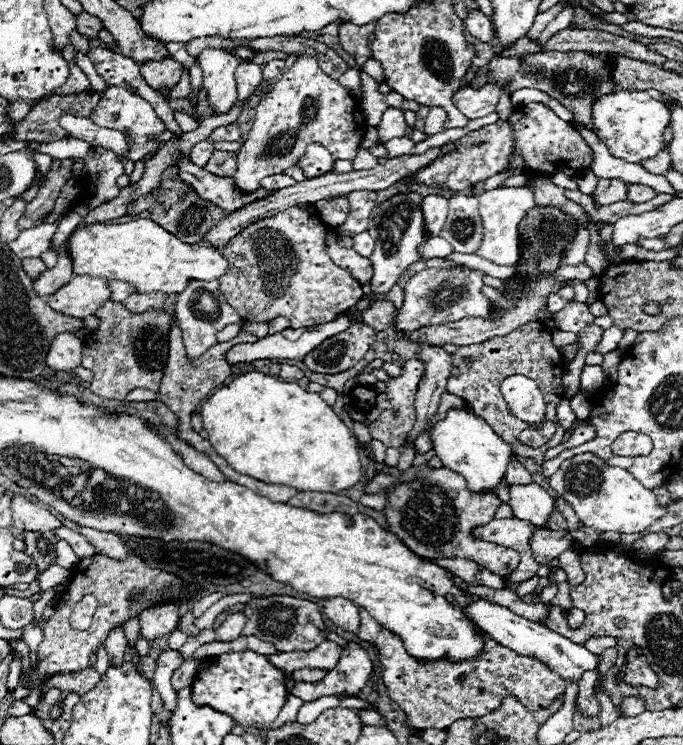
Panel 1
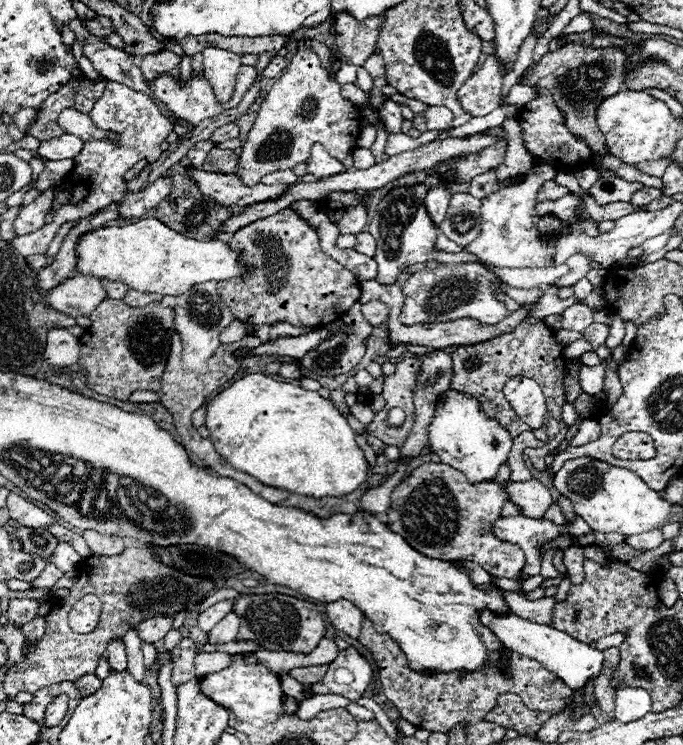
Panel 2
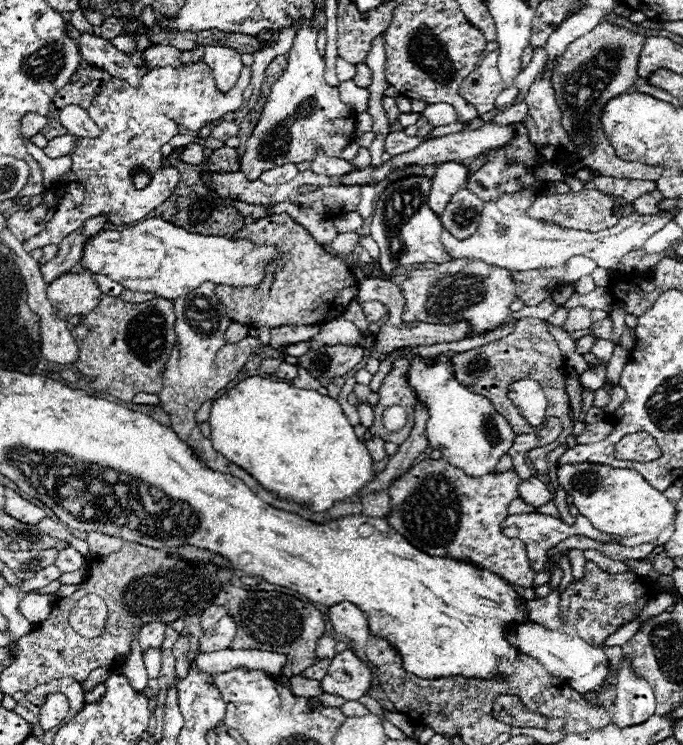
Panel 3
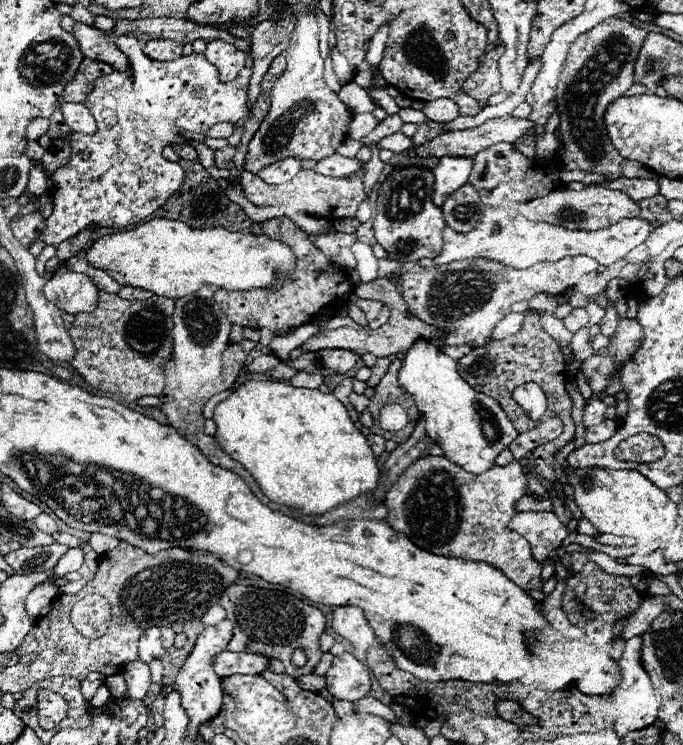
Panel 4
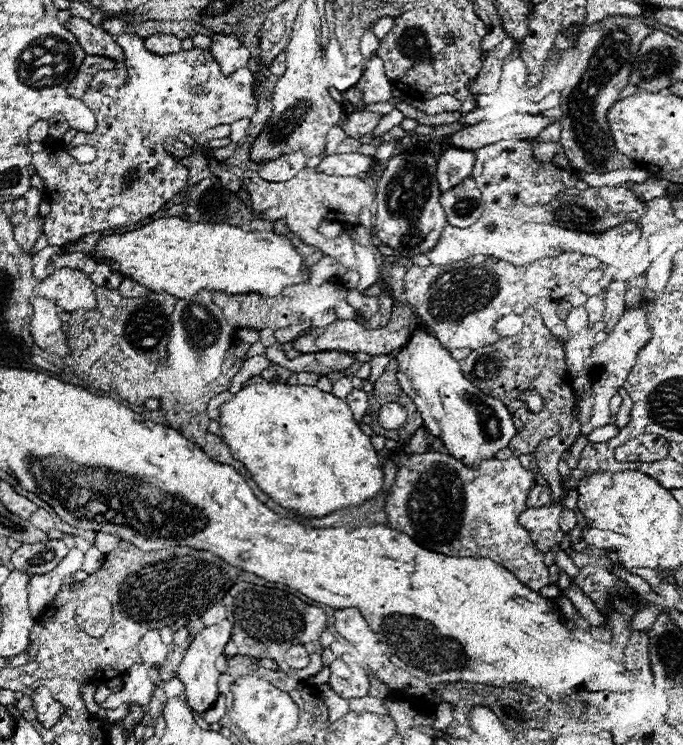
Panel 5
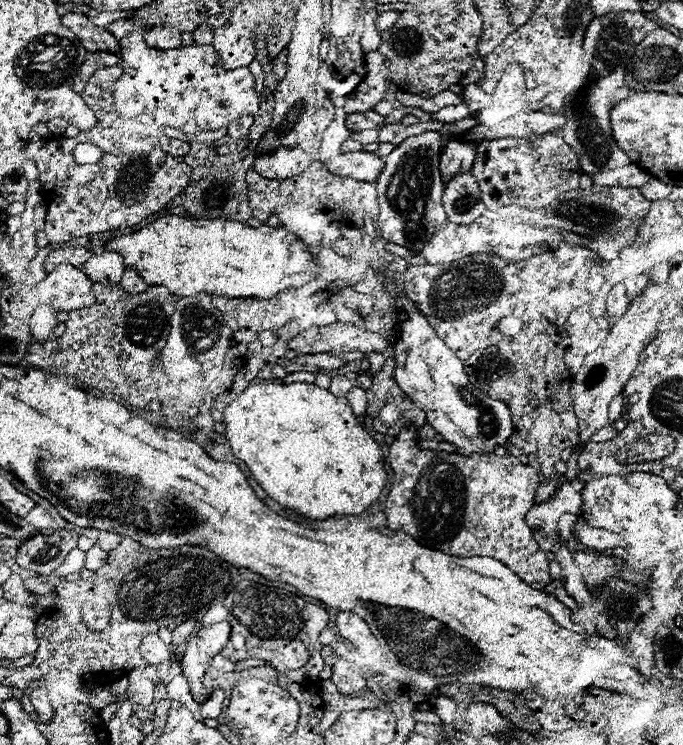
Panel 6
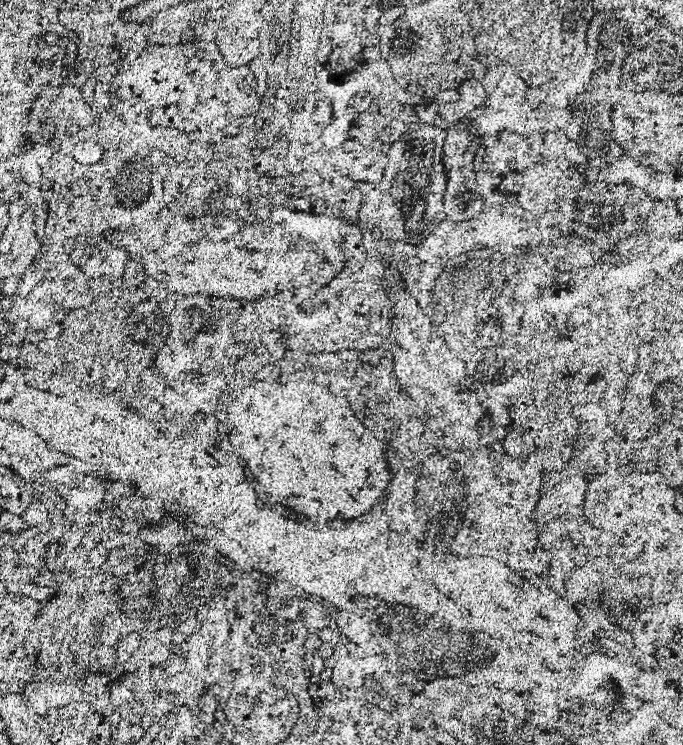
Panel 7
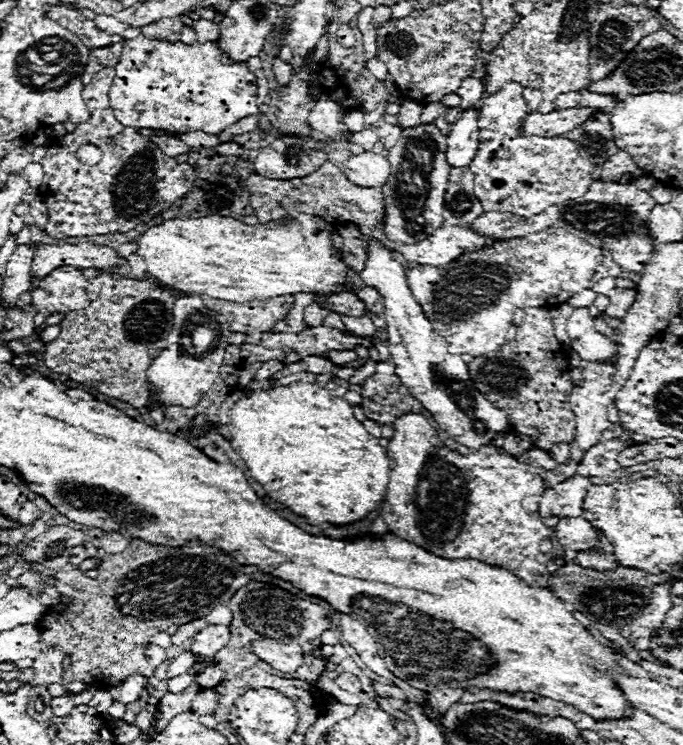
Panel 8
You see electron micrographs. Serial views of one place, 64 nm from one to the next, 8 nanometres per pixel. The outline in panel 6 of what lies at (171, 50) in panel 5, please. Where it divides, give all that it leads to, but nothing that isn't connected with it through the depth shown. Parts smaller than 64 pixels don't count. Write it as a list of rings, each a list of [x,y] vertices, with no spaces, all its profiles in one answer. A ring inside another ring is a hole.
[[[154,26],[152,30],[144,32],[144,42],[148,48],[174,50],[180,48],[180,32],[174,26]]]

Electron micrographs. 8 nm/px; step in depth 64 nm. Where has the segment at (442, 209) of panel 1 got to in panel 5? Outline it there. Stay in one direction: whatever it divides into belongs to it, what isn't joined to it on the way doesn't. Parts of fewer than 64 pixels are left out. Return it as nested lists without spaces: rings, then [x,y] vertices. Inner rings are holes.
[[[456,148],[444,150],[436,164],[440,192],[444,194],[450,188],[458,186],[462,180],[470,176],[472,168],[474,168],[474,152],[462,152]]]

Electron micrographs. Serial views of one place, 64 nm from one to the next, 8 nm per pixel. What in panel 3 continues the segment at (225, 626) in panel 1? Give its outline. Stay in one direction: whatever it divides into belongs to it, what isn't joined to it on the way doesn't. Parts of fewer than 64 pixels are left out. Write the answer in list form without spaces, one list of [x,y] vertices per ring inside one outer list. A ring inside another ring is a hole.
[[[224,616],[212,630],[206,630],[200,638],[200,652],[216,652],[224,650],[232,644],[232,638],[236,634],[236,622],[232,616]]]

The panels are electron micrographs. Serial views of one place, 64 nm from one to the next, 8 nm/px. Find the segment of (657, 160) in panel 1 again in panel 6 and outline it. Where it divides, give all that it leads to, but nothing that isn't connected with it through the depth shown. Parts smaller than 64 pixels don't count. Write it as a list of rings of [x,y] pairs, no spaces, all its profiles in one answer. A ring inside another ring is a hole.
[[[606,14],[602,18],[594,18],[584,32],[582,66],[586,68],[586,76],[574,96],[568,94],[568,110],[562,108],[566,122],[564,128],[560,128],[560,134],[564,142],[574,148],[578,166],[586,174],[596,174],[612,170],[620,164],[630,164],[630,158],[620,152],[618,146],[614,146],[608,112],[614,106],[614,92],[624,86],[626,64],[630,56],[636,52],[636,46],[642,42],[642,38],[654,28],[656,24],[646,20],[642,14]]]

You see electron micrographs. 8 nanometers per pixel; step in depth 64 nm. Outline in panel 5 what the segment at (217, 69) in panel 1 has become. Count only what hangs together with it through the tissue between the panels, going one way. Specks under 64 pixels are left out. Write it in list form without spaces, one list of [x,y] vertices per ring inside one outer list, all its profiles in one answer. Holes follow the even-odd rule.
[[[216,34],[208,50],[212,58],[220,64],[220,70],[224,72],[224,76],[230,76],[236,70],[244,68],[250,60],[250,50],[244,48],[242,42],[238,42],[234,36]]]

